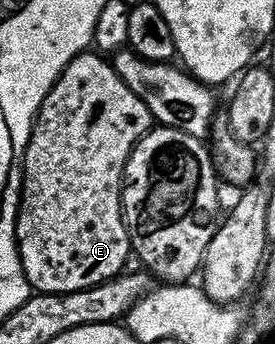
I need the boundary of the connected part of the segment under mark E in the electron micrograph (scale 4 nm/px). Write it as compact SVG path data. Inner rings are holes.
M100 53L77 54L71 60L71 64L63 68L59 80L55 80L55 84L49 89L43 104L37 110L37 116L33 120L33 131L25 149L25 158L21 162L21 202L17 206L17 251L21 257L23 272L34 291L43 294L75 292L83 288L91 288L100 282L106 282L108 278L114 278L116 274L126 269L125 261L131 258L131 247L125 218L121 214L121 181L125 175L125 165L133 150L133 145L153 125L153 113L147 108L147 104L143 104L143 100L139 100L139 96L135 96L135 92L131 92L131 88L125 86L120 76L113 71L112 65Z

